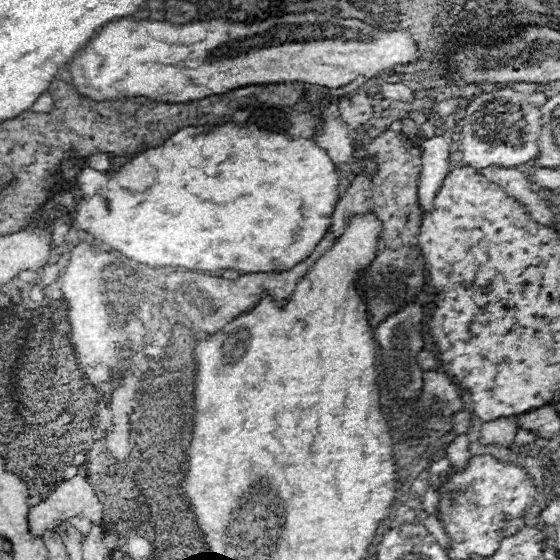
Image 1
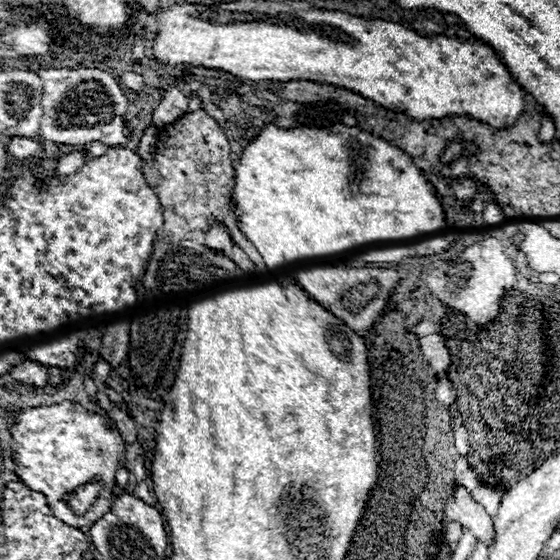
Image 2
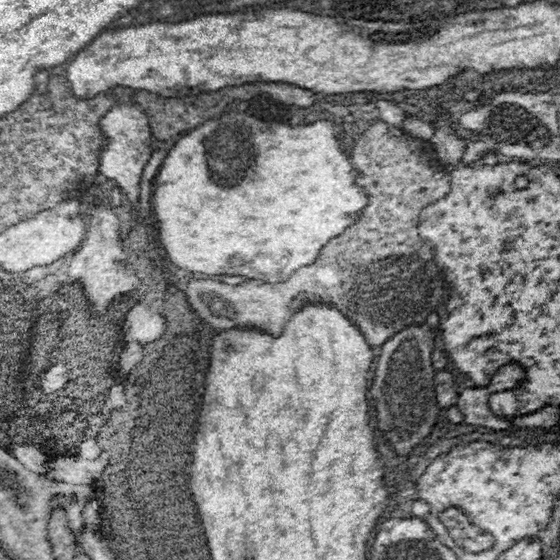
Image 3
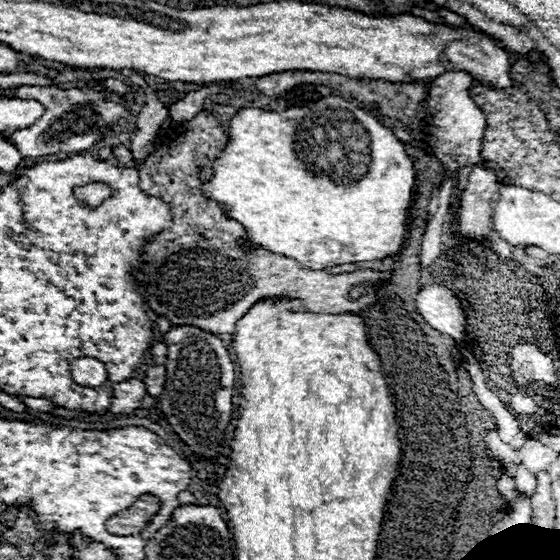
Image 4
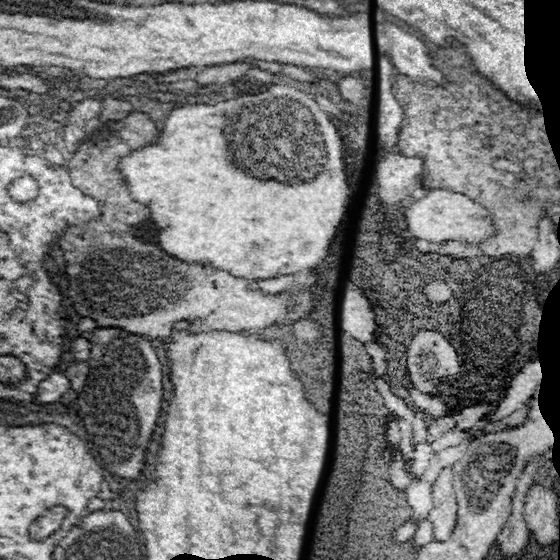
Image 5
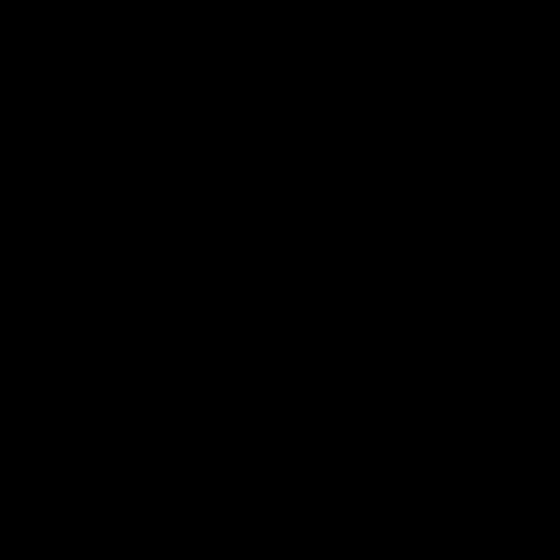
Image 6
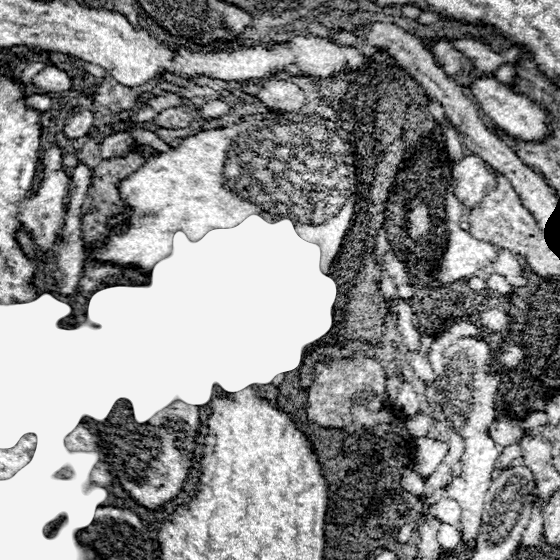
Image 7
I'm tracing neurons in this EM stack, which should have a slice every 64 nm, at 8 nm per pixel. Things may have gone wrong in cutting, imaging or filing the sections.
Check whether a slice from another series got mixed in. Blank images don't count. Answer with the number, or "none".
none

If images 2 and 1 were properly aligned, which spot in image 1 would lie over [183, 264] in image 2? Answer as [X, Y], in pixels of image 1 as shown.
[392, 274]

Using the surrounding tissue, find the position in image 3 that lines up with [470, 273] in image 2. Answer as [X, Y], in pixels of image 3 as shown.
[109, 274]

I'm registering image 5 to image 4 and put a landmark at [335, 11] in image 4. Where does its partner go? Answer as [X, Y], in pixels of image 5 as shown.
[288, 6]

